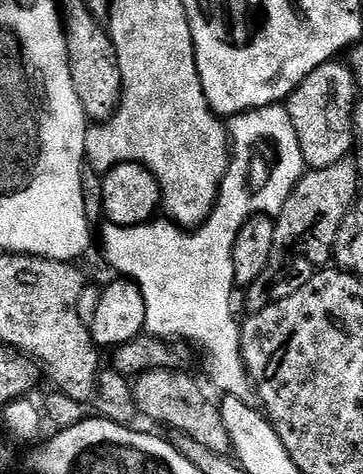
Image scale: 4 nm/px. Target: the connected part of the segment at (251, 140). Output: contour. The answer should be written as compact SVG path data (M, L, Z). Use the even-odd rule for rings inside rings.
M283 104L234 115L229 122L229 153L231 159L219 185L219 199L215 201L211 215L201 225L187 229L176 226L170 220L152 220L144 226L107 224L103 230L101 258L116 275L130 279L139 286L145 302L145 330L148 335L178 340L183 344L196 342L211 361L211 380L216 388L241 402L253 402L254 386L239 349L241 326L238 321L235 323L235 314L231 311L231 293L237 290L233 248L241 228L250 218L278 216L281 208L285 208L285 202L305 173L305 163L301 144L297 140L297 128L293 128L293 120Z

